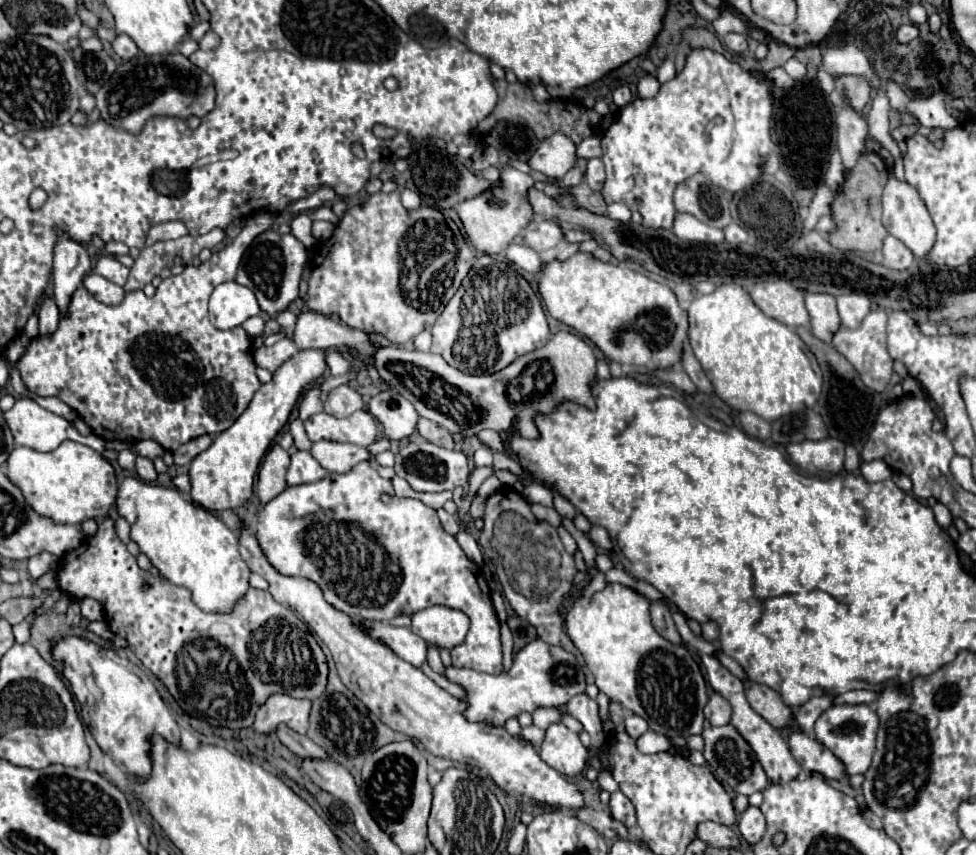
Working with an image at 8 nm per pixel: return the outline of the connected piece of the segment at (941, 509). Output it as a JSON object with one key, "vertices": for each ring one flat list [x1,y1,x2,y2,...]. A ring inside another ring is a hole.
{"vertices":[[935,504,933,506,933,512,935,512,935,520,937,520,937,524,941,526,941,528,949,528,951,526,951,522,953,522,953,518,951,518,951,514,949,514,949,510,943,506,943,504]]}

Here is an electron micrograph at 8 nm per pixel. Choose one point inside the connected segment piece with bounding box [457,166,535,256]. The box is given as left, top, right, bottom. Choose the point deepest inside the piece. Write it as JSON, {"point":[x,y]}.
{"point":[501,211]}

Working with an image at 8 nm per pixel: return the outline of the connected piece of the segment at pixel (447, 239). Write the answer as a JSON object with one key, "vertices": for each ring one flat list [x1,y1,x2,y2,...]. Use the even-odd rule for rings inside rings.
{"vertices":[[399,190,391,194,377,192,363,204,349,208,335,226,333,236,317,244,307,290,307,306,325,316,337,314,341,322,351,328,365,330,367,334,383,334,393,344,405,344,423,328,433,326,461,286,461,280,469,274,473,262,475,254,449,216,443,216,431,206,421,206,409,212,401,206]]}

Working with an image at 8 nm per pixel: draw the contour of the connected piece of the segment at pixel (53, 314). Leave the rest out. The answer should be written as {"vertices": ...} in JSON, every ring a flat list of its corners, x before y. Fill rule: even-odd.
{"vertices":[[45,298,39,306,39,336,49,336,53,334,53,330,57,330,59,324,59,310,53,302,53,298]]}

